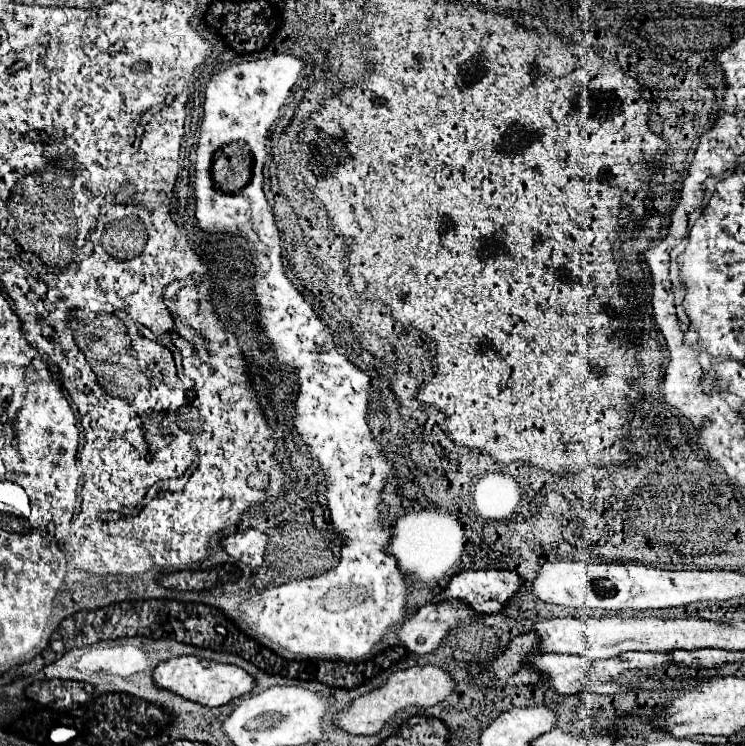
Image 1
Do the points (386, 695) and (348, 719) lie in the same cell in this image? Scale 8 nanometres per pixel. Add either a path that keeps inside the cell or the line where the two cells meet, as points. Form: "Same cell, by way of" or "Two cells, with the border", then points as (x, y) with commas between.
Same cell, by way of (370, 705)

